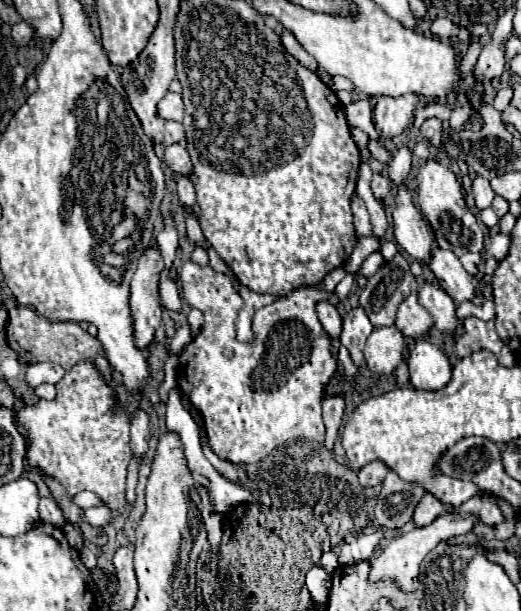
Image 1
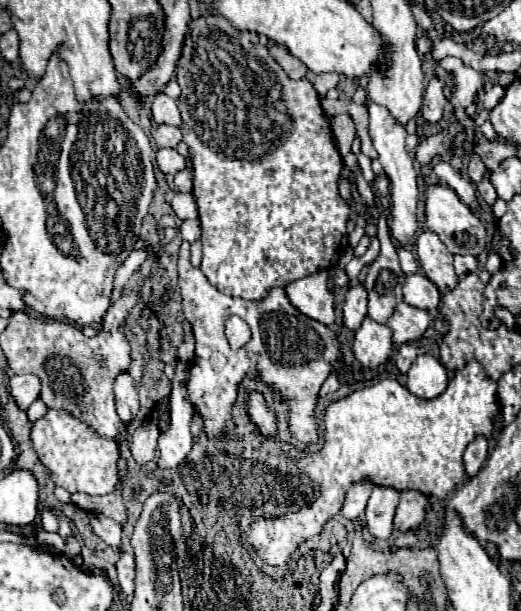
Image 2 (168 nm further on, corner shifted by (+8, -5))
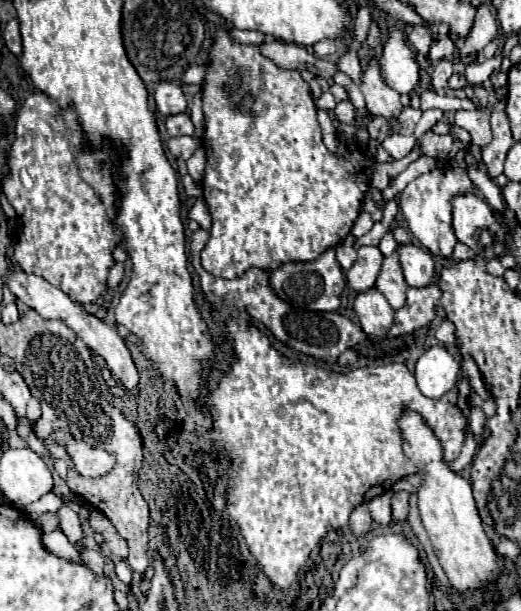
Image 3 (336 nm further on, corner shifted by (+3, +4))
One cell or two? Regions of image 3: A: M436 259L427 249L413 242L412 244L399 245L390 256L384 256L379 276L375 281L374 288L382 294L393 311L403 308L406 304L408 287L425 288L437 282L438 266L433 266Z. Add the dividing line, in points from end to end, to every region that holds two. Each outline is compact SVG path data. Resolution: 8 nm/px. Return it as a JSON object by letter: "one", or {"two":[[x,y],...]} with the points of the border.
{"A":{"two":[[396,249],[404,281],[408,286]]}}

